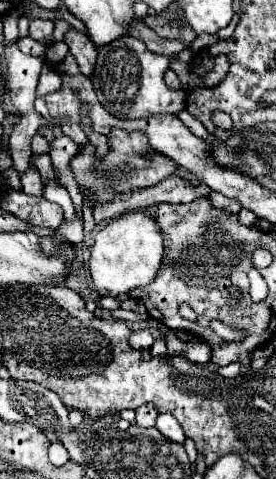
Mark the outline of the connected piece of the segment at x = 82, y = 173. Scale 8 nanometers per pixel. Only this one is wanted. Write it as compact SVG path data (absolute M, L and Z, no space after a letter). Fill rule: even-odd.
M121 128L111 130L107 134L107 144L109 144L109 152L105 158L97 158L95 146L91 146L87 142L85 146L79 146L77 156L71 160L71 170L75 174L79 190L83 194L83 204L87 204L87 206L93 206L93 202L107 204L107 202L113 202L115 194L125 194L125 192L155 186L163 178L171 176L173 166L177 166L173 160L169 160L167 156L163 156L159 152L157 152L157 158L153 158L153 162L145 162L145 158L141 158L141 154L145 154L145 150L153 150L153 148L149 146L149 140L141 132L125 132ZM93 168L97 170L97 174L93 174Z

